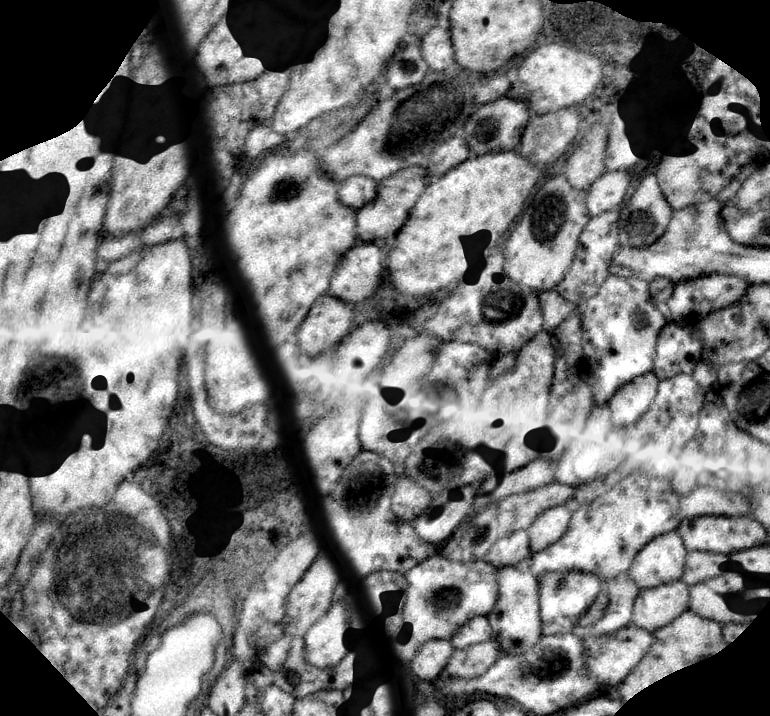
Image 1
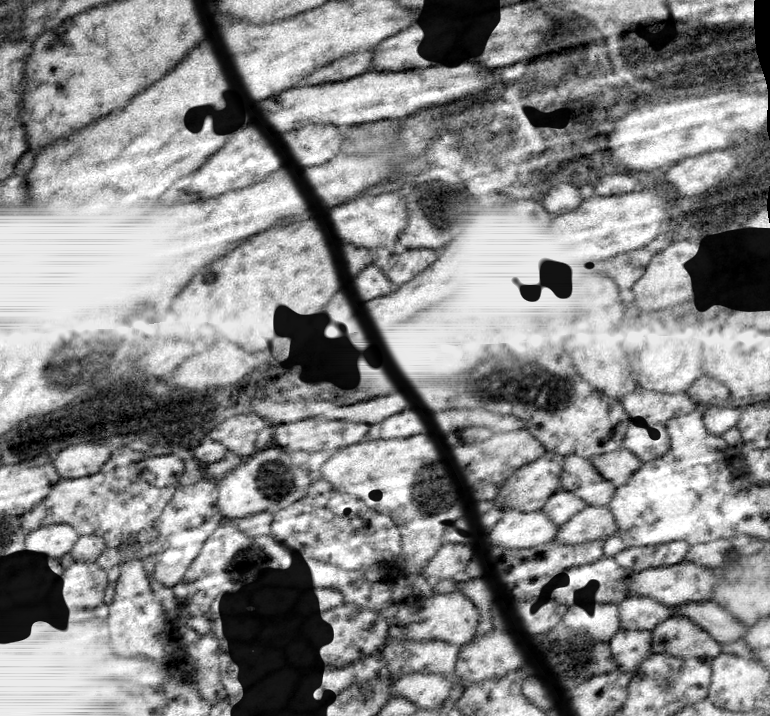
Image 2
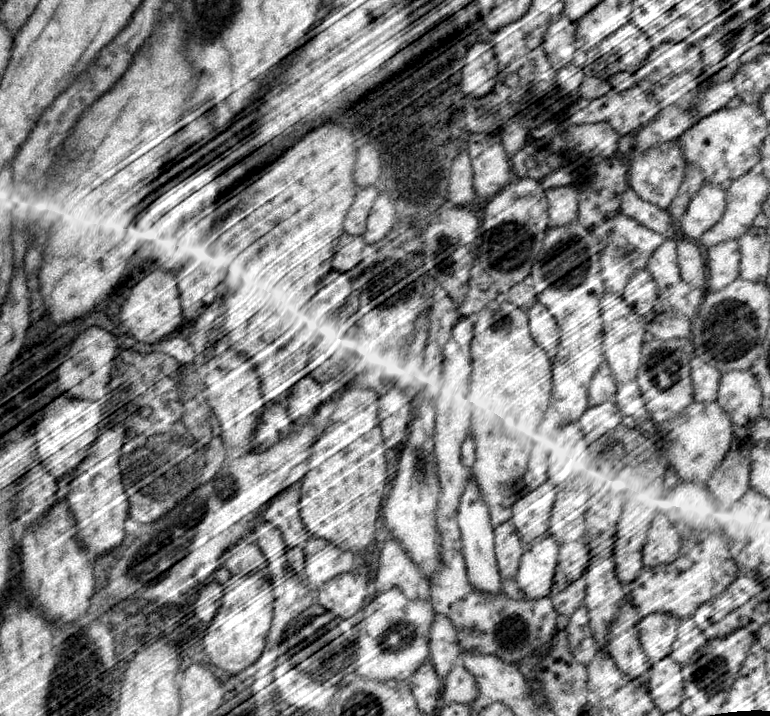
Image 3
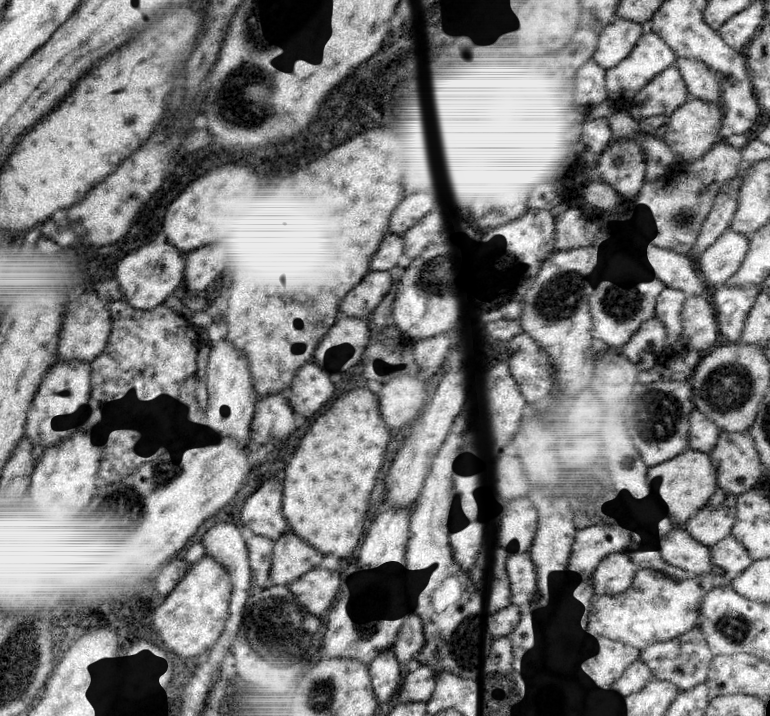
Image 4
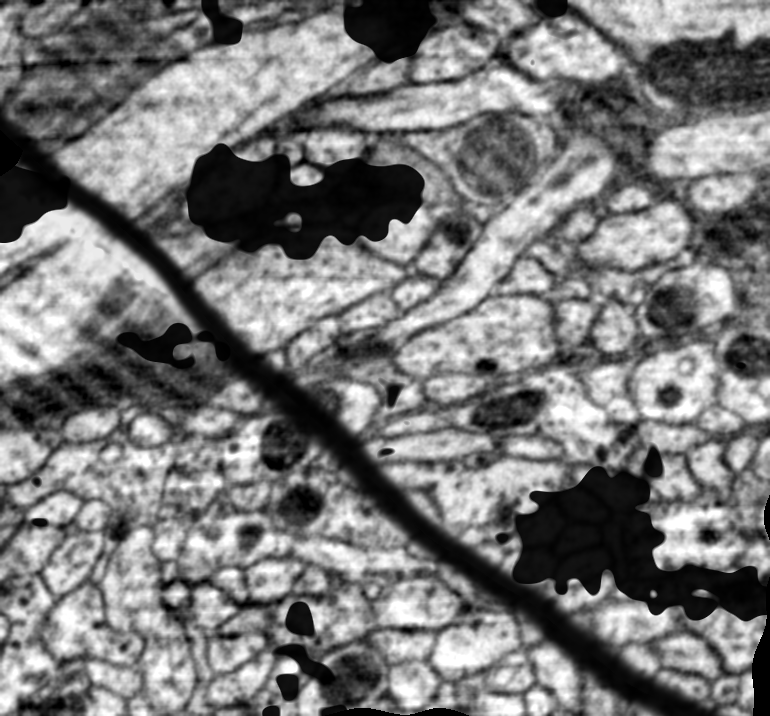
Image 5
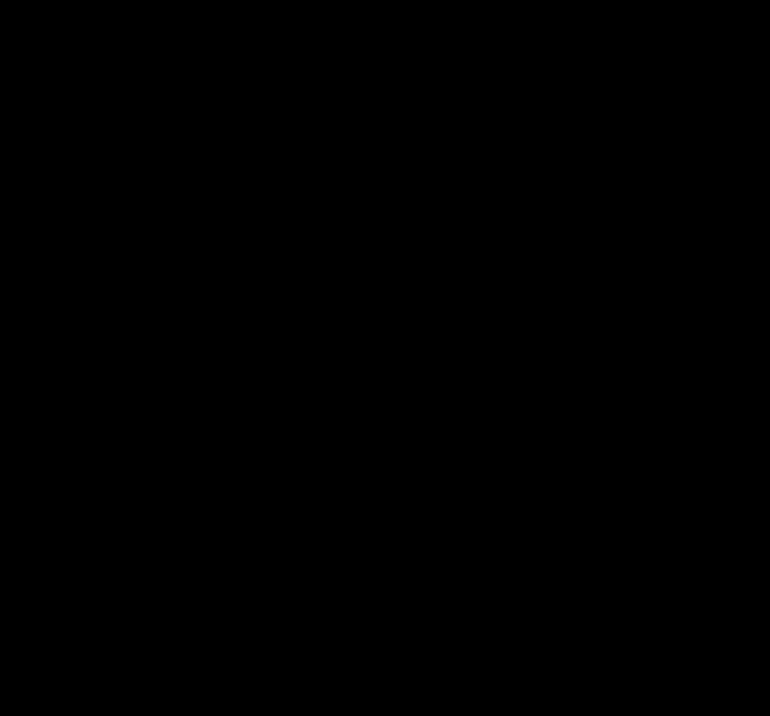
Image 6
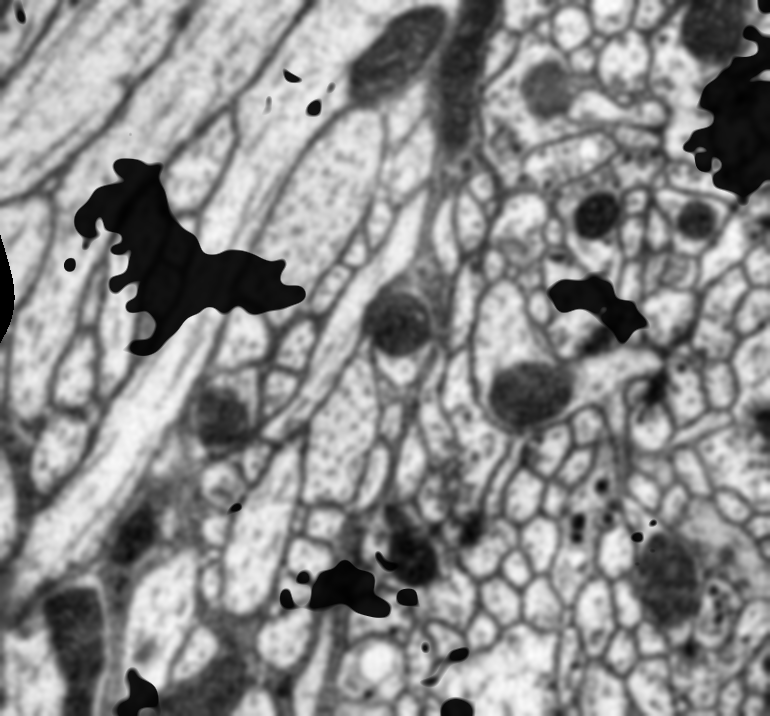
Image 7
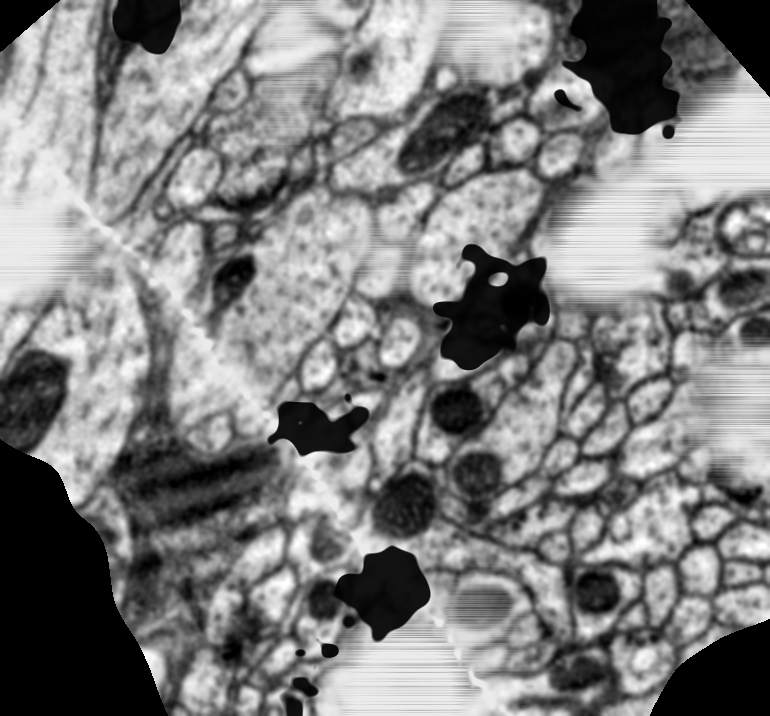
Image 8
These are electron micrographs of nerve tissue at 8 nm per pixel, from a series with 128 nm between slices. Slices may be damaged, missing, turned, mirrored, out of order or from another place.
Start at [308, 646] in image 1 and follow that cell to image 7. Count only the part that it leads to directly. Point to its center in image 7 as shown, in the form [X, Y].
[571, 29]

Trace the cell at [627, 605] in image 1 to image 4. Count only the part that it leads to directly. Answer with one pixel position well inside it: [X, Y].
[682, 485]

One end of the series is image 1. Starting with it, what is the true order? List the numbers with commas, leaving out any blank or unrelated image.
1, 8, 4, 3, 5, 2, 7

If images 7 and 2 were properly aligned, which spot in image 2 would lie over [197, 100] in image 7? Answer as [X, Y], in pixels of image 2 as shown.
[154, 160]

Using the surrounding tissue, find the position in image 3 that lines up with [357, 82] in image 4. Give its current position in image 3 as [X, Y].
[288, 89]

